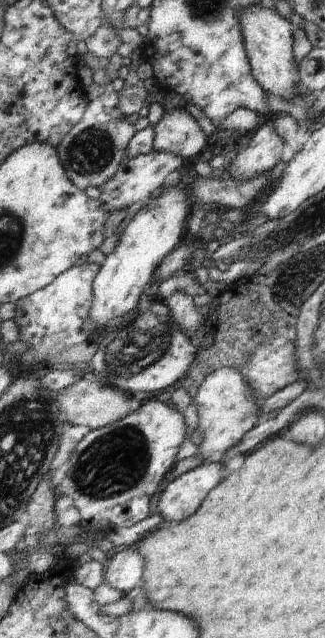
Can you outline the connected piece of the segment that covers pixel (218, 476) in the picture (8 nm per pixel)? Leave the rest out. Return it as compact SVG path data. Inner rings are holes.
M211 462L189 470L166 485L155 499L155 510L164 517L165 523L182 522L199 511L209 492L212 492L228 474L225 464L219 462Z

